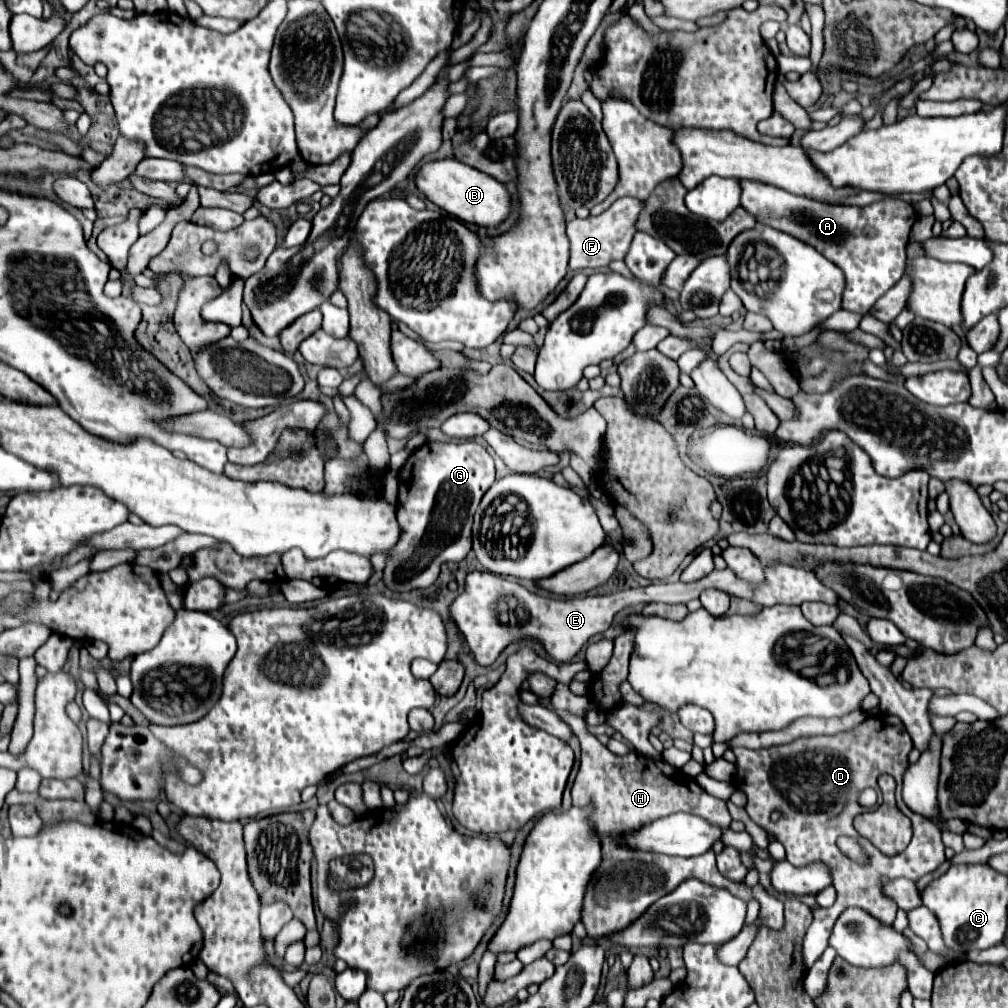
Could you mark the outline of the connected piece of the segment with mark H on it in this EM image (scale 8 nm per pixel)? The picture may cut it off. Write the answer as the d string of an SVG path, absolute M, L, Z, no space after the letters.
M593 709L587 713L585 719L567 715L563 711L557 711L557 715L571 725L571 729L581 741L581 767L571 795L573 795L573 805L591 807L589 821L591 825L595 825L595 831L601 837L601 845L605 839L611 839L615 843L613 839L615 835L639 829L645 823L651 823L659 817L667 817L671 813L693 813L711 821L711 825L717 825L721 829L729 827L731 815L727 811L727 803L709 795L707 791L699 791L699 785L691 783L691 779L687 779L687 775L681 773L679 769L671 767L665 761L647 759L637 751L619 757L611 753L605 745L601 745L597 737L587 731L587 725L603 723L603 719L607 719L603 711Z

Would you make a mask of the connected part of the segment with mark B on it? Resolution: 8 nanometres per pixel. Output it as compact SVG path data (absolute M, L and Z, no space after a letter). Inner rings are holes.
M451 157L429 161L429 163L421 165L421 169L415 175L415 185L427 201L435 203L437 207L441 207L443 211L447 211L449 215L453 215L461 221L469 221L469 223L475 223L481 227L499 225L501 221L507 219L507 215L511 211L511 197L497 179L493 179L491 175L481 173L473 167L467 167Z

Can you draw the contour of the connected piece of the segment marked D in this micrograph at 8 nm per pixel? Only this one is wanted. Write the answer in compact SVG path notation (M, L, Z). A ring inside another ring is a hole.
M881 713L879 717L867 717L855 729L837 735L799 737L787 745L775 745L759 751L741 747L739 777L735 777L735 787L747 795L745 809L749 817L765 831L773 833L779 843L783 843L787 851L787 861L795 867L803 867L813 861L825 861L831 867L837 901L833 907L813 913L813 923L803 941L803 957L807 967L811 967L821 957L827 947L833 923L847 907L861 907L887 925L895 921L895 913L899 907L893 899L887 899L887 895L883 895L881 875L887 875L889 879L907 877L917 881L925 873L935 871L945 861L945 847L939 827L929 819L913 813L901 799L901 777L908 767L908 754L912 749L913 742L903 729L901 719L889 713ZM883 773L895 777L897 805L901 805L901 813L907 815L913 823L911 843L905 851L893 857L883 855L853 827L853 817L867 811L867 807L859 805L859 793L867 787L873 787L879 793L877 777ZM775 811L781 815L777 823L769 819ZM841 835L855 837L869 853L871 863L865 867L853 865L853 861L847 859L835 845L837 837Z

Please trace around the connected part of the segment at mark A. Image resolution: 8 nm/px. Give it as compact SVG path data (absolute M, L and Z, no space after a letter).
M741 179L739 183L741 207L747 209L757 223L785 231L815 247L845 273L847 287L843 293L843 309L861 315L869 313L875 301L903 277L909 231L919 217L911 203L901 201L899 197L883 197L881 201L865 207L827 205L807 197L791 195L767 183L749 179Z

